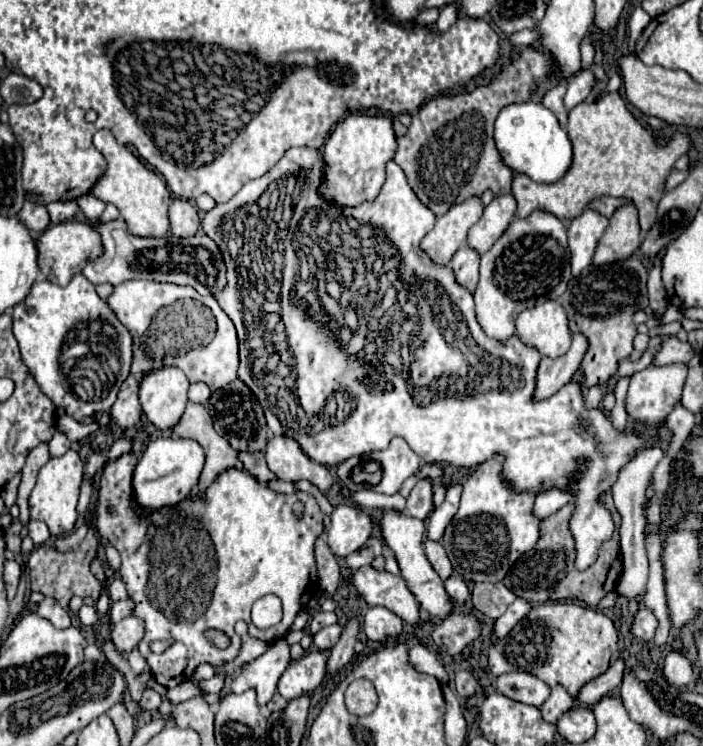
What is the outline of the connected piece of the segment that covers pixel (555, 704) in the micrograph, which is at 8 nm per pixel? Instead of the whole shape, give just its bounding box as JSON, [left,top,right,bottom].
[541,687,575,725]

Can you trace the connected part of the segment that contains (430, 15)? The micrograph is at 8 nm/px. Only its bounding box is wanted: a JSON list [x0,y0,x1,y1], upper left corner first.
[415,9,439,25]

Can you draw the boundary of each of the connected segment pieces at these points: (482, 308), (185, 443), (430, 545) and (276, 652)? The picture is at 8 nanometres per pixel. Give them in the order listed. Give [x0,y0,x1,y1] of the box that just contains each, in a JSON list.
[[473,211,571,341],[133,437,203,517],[425,539,453,581],[231,639,289,705]]

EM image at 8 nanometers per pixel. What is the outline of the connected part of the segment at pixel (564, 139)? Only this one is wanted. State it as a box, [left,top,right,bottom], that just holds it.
[495,103,571,183]

